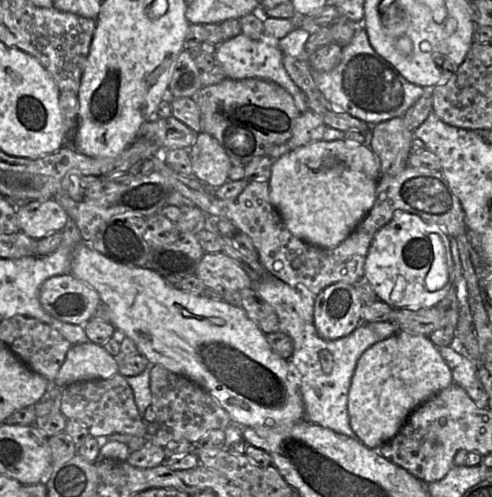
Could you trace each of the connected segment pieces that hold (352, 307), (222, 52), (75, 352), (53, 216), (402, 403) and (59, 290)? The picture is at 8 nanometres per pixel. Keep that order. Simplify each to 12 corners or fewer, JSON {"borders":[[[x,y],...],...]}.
{"borders":[[[337,282],[314,300],[317,334],[336,340],[362,323],[353,285]],[[243,33],[220,43],[214,58],[228,78],[275,82],[300,113],[307,96],[284,68],[278,45]],[[90,341],[70,347],[53,383],[106,380],[117,359]],[[54,199],[16,205],[20,232],[39,240],[64,229]],[[398,331],[358,359],[347,409],[370,449],[453,383],[424,335]],[[71,273],[40,287],[42,308],[84,325],[102,302]]]}

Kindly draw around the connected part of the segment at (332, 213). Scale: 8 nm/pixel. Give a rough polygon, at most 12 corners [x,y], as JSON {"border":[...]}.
{"border":[[320,140],[272,166],[295,237],[335,248],[373,207],[379,159]]}

